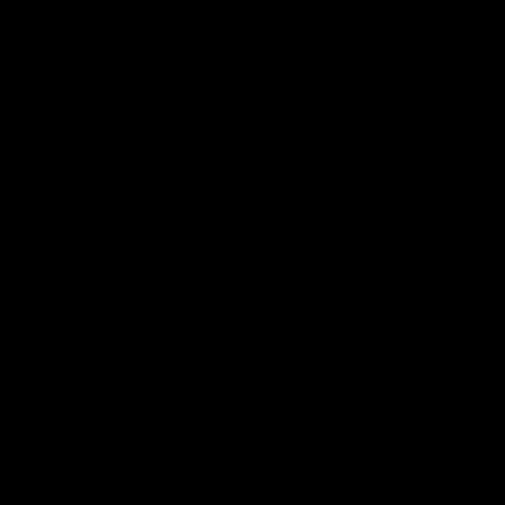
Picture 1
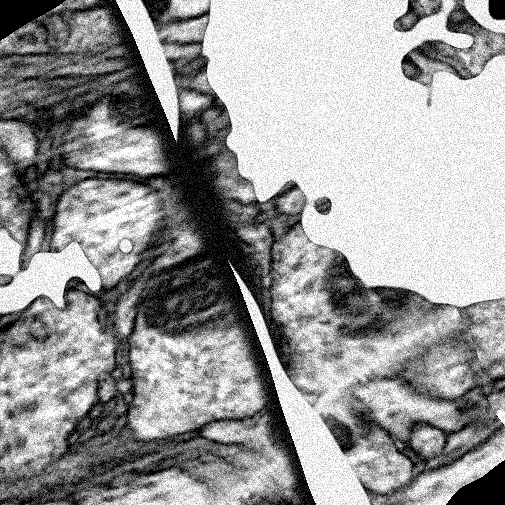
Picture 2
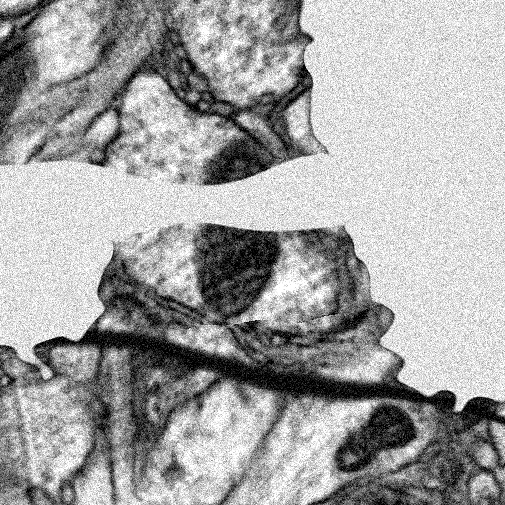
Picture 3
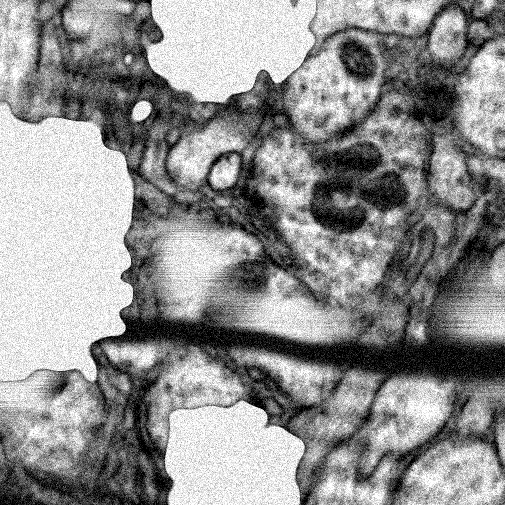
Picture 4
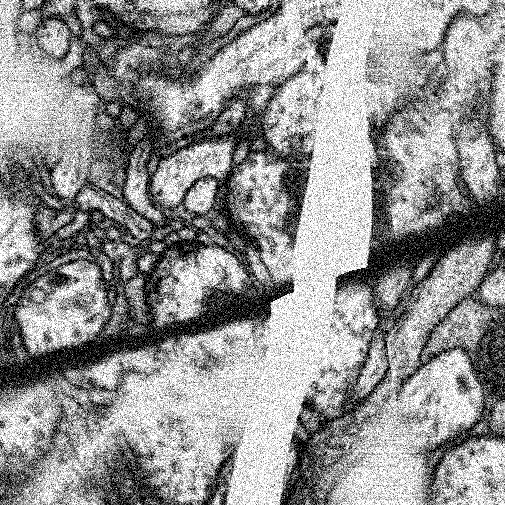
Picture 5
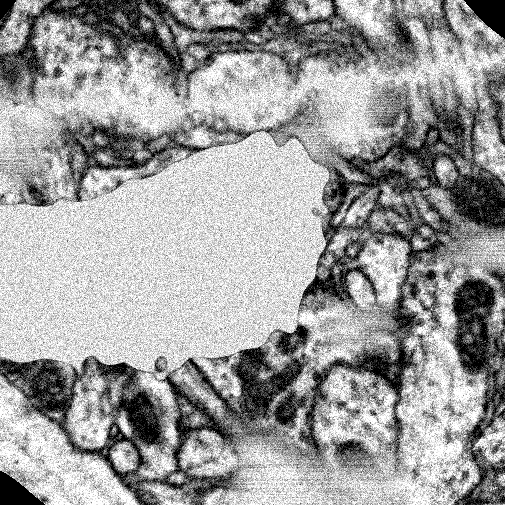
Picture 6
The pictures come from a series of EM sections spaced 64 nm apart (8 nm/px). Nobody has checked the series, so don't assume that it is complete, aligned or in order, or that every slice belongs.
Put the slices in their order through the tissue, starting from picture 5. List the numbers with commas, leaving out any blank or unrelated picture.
5, 4, 6, 3, 2

